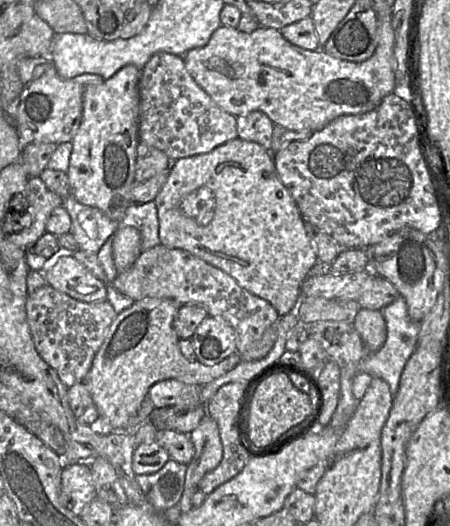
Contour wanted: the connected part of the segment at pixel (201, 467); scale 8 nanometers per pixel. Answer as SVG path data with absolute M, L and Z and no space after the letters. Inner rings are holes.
M206 414L201 423L189 434L194 446L194 457L187 465L184 490L198 490L200 480L214 470L222 459L222 445L216 422Z

